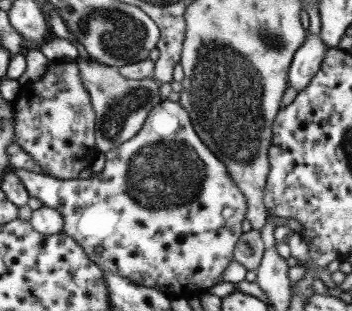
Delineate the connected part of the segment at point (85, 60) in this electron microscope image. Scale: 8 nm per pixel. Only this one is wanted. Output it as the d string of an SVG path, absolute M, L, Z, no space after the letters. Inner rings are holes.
M82 55L81 60L76 60L82 69L82 80L85 80L97 113L97 126L95 138L98 149L103 154L116 150L120 144L132 140L142 130L150 111L164 102L161 97L158 82L153 78L130 80L124 78L118 67L107 66L93 60L87 55Z

